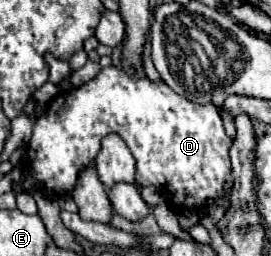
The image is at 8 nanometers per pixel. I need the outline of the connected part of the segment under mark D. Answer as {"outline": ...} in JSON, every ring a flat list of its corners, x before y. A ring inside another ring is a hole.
{"outline":[[103,67,91,81,71,91,61,91,55,95,47,111,35,119,33,137,27,149,27,161,33,177,41,183,41,189,47,193,65,197,71,195,77,183,77,177,83,169,93,167,97,153,101,151,101,139,107,135,119,135,131,155,137,161,137,183,141,187,157,187,169,201,171,209,181,215,187,211,197,211,213,205,215,199,225,209,231,207,231,187,233,187,233,169,229,159,229,149,233,139,225,133,221,113,213,103,199,105,181,95,177,95,165,81,149,81,147,77,135,77,123,67]]}

